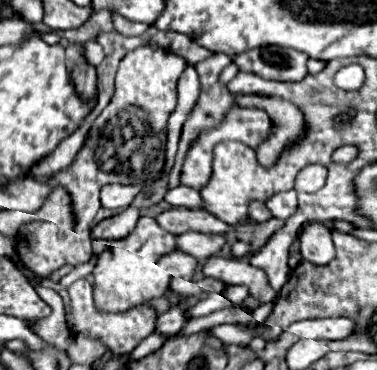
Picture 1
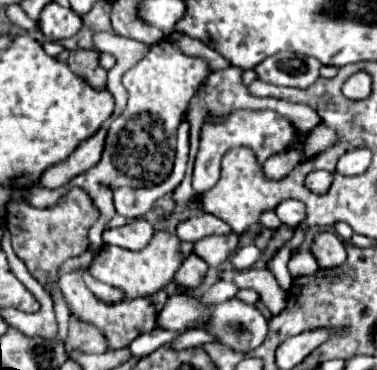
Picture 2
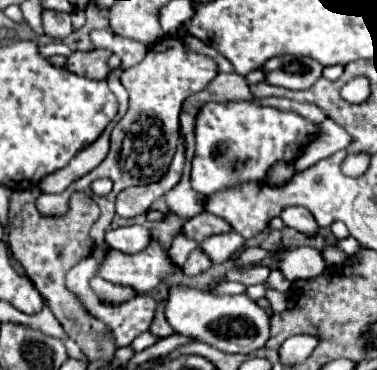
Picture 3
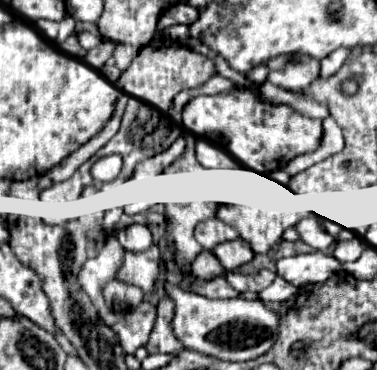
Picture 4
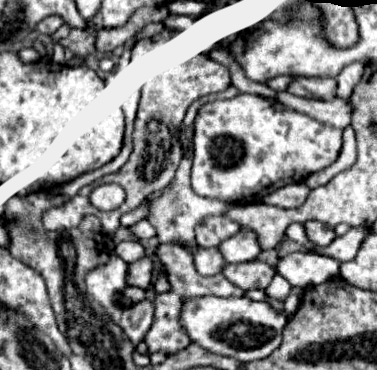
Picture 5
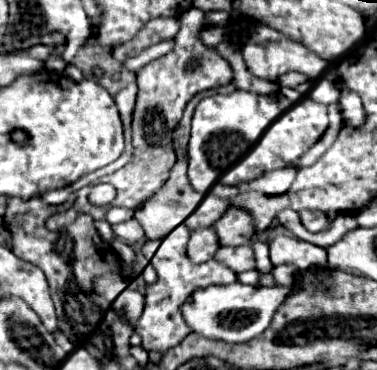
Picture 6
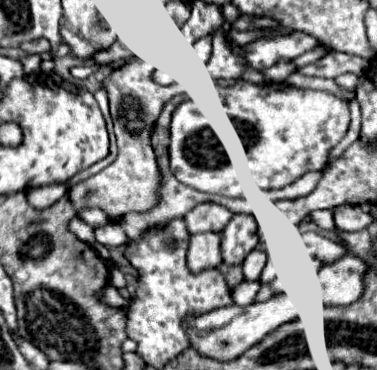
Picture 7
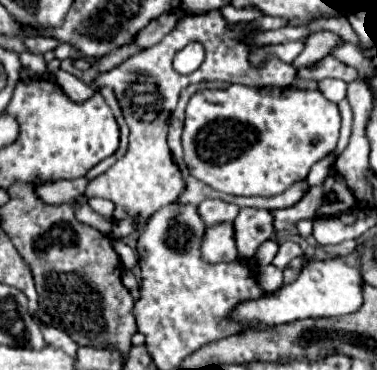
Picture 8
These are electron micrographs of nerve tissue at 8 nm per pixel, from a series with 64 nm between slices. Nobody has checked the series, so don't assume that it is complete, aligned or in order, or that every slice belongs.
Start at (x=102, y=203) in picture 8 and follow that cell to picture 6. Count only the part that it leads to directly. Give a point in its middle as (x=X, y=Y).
(x=117, y=215)

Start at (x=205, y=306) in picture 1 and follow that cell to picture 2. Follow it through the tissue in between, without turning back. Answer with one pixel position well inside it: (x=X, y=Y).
(x=221, y=292)

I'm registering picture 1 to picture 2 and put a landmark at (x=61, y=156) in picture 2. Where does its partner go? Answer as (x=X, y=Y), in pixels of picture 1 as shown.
(x=47, y=154)

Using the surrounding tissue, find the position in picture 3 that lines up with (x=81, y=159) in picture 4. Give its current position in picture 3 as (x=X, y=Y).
(x=78, y=174)

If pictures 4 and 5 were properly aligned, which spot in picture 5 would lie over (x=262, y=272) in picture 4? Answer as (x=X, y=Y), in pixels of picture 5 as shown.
(x=262, y=270)

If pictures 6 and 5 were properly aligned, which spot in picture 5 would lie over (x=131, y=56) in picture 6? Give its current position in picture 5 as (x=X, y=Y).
(x=120, y=41)

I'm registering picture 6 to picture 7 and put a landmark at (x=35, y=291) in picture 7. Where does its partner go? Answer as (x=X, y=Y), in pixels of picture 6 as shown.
(x=67, y=287)

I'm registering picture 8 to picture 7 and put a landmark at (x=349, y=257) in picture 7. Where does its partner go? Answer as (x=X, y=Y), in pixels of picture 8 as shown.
(x=331, y=268)

